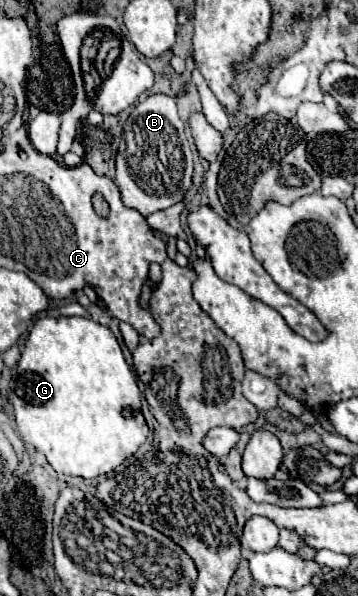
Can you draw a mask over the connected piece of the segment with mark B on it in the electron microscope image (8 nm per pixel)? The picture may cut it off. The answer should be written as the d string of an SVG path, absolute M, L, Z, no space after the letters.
M146 97L126 119L116 155L116 185L124 205L138 209L144 217L166 209L184 199L192 187L192 173L192 151L184 135L184 123L176 111L176 97Z

